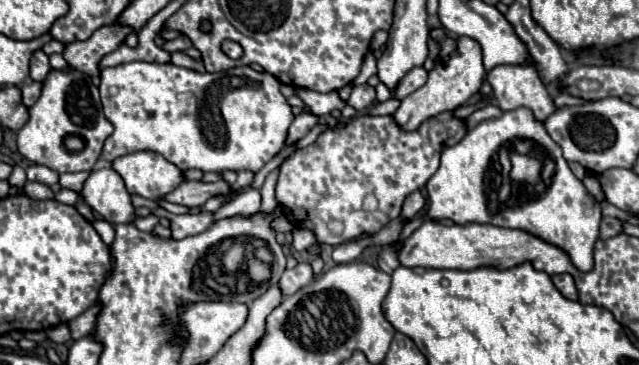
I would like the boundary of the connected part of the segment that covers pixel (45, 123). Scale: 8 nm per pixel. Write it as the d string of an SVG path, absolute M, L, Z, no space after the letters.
M67 67L65 71L51 69L43 81L37 103L29 109L25 127L17 133L17 147L29 161L47 165L57 173L91 171L99 161L103 143L113 129L113 123L107 121L103 113L99 89L87 73L75 67Z

